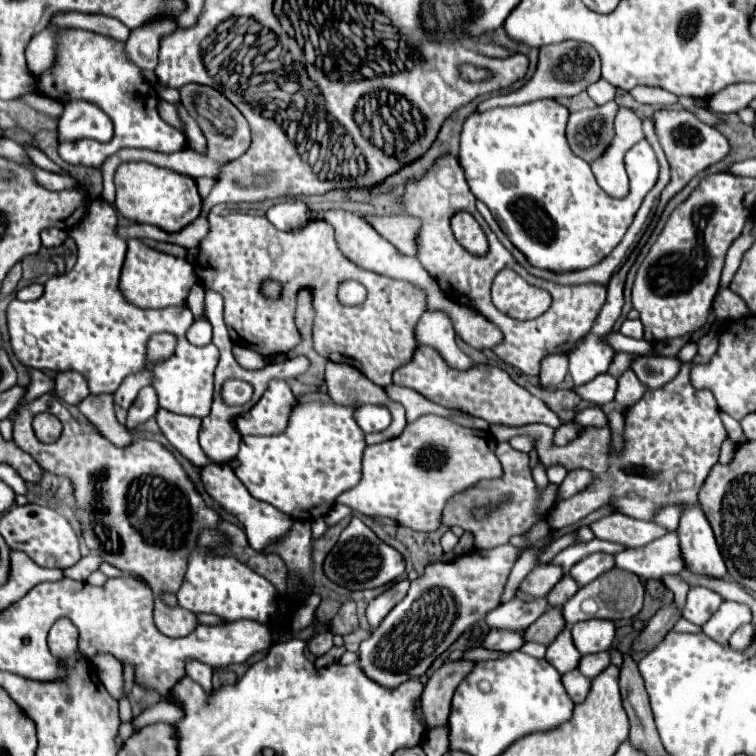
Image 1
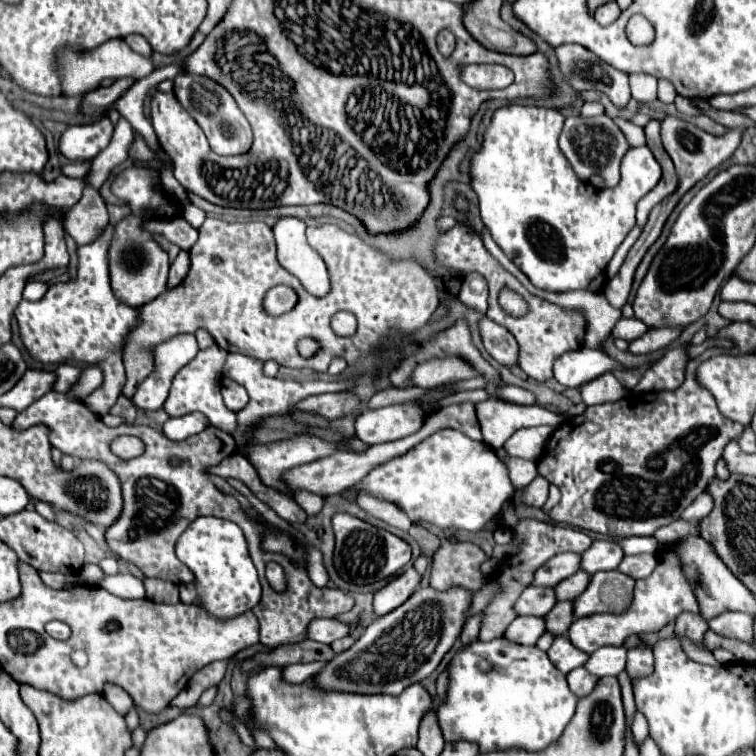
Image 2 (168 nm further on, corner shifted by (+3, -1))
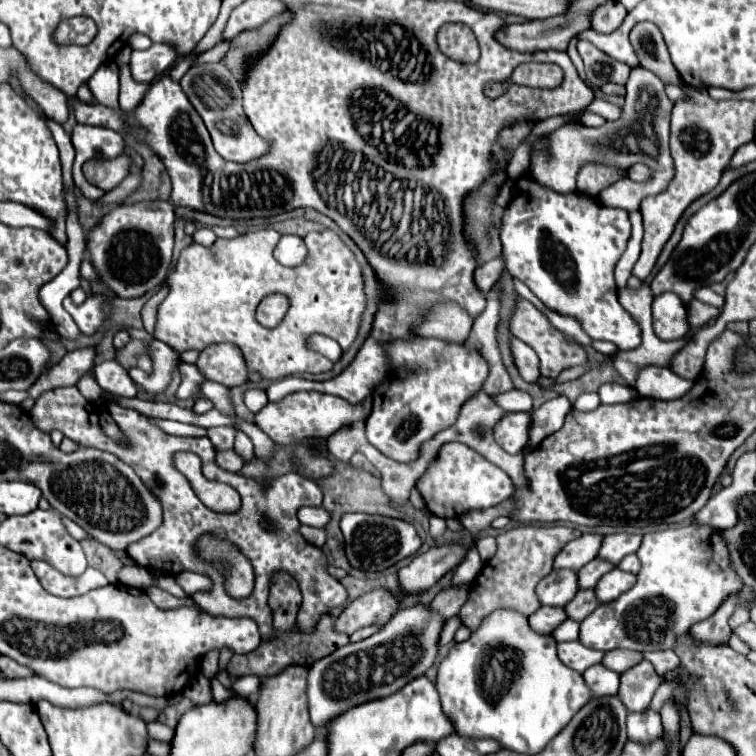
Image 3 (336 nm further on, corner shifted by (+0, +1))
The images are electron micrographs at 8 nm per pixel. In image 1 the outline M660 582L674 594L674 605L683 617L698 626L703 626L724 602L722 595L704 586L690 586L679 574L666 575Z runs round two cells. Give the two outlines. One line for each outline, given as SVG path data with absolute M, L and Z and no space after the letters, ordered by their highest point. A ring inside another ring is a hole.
M669 574L664 576L660 582L663 583L664 588L669 588L674 594L674 605L683 612L684 606L686 606L686 598L688 598L688 592L690 592L690 584L680 578L679 574Z
M692 585L689 591L686 606L681 613L689 622L703 626L712 617L712 614L716 613L720 604L724 602L724 598L717 592L699 585Z

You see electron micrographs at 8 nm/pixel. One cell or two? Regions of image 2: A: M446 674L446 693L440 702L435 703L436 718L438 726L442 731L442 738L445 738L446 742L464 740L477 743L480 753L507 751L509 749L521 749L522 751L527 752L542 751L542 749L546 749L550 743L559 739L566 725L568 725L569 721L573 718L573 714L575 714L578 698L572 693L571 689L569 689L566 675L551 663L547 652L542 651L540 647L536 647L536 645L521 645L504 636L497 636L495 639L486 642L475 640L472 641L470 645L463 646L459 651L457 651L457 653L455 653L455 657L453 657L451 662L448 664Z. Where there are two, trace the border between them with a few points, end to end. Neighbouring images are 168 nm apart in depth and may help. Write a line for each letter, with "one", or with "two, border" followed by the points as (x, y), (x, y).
A: one

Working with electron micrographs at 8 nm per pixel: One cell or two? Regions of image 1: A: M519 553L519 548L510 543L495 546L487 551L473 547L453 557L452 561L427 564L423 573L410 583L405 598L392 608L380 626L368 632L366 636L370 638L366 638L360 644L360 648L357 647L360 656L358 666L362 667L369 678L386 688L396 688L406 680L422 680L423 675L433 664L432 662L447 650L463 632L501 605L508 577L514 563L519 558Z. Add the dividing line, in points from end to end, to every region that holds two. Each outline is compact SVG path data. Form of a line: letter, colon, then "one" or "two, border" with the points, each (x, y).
A: one

